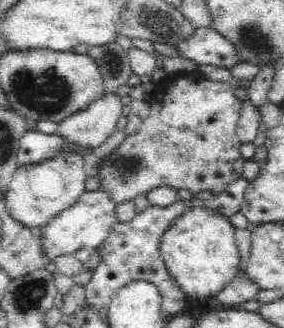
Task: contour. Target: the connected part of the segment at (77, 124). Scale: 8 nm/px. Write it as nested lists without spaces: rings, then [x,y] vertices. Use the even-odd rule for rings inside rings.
[[[106,94],[88,108],[64,118],[56,133],[76,145],[100,146],[123,121],[123,104],[117,94]]]

